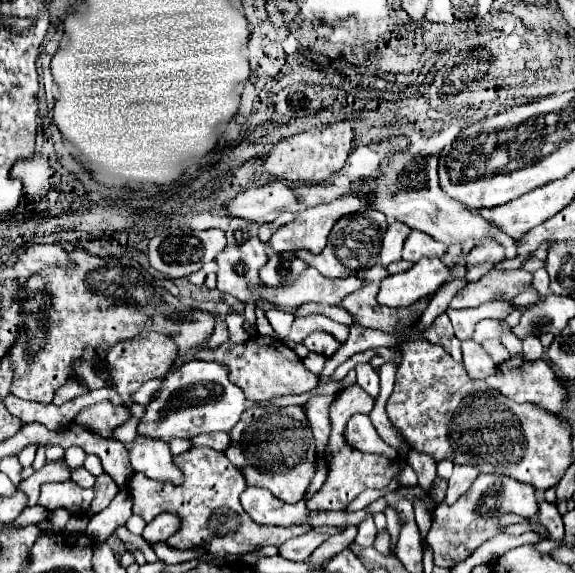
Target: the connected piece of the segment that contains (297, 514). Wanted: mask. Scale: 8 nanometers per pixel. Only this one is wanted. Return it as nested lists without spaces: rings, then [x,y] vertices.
[[[246,488],[240,496],[240,502],[244,510],[250,514],[250,518],[258,524],[290,526],[310,520],[306,500],[300,500],[296,504],[286,504],[274,498],[264,488]]]

